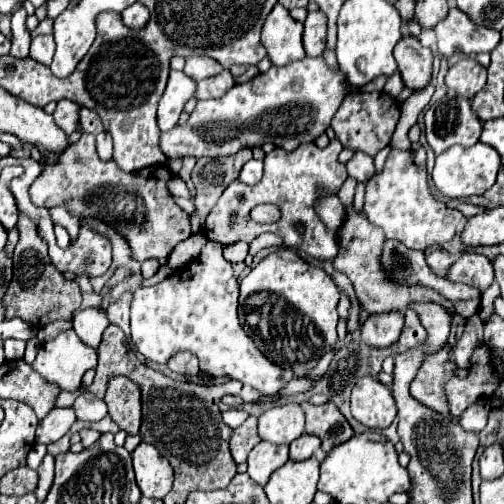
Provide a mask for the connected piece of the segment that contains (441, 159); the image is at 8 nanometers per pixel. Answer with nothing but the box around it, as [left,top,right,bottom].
[431,142,499,198]

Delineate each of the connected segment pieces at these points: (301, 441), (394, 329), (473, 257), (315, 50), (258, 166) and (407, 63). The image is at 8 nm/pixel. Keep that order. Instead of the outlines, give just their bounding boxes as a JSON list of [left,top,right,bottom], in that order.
[[289,434,321,460],[361,314,403,348],[447,252,493,290],[303,10,327,56],[239,158,263,184],[393,36,433,90]]

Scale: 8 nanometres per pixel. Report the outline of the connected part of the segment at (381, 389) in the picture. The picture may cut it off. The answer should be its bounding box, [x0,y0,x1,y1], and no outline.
[351,376,397,430]

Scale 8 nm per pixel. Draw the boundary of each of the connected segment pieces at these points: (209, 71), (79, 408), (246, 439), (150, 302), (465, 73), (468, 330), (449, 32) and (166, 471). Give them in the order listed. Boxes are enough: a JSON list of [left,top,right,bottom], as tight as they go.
[[185,56,223,80],[75,392,107,422],[231,416,261,464],[131,242,293,394],[445,58,487,98],[453,313,483,369],[433,6,499,58],[131,442,173,498]]

